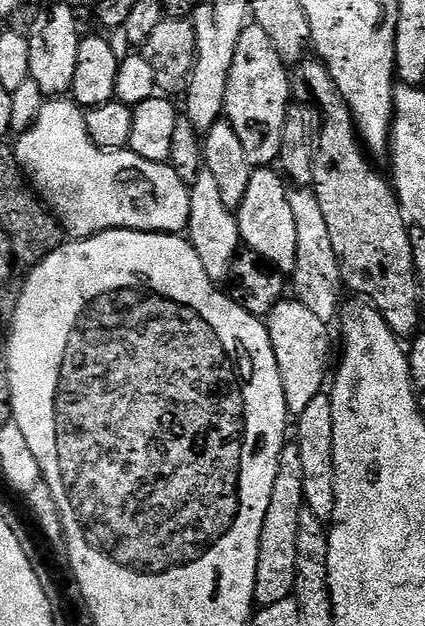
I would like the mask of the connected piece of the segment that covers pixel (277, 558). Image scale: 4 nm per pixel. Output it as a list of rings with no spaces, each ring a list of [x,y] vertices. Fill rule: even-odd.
[[[290,442],[282,450],[276,482],[272,486],[272,498],[264,514],[256,566],[255,605],[267,608],[293,597],[296,586],[296,530],[300,530],[300,514],[305,508],[303,463],[300,462],[297,443]]]

